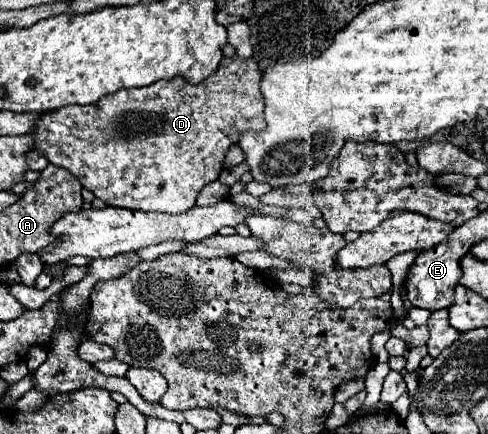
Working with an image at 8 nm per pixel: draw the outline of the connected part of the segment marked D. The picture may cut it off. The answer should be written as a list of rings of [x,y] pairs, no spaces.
[[[233,54],[233,58],[225,58],[223,64],[219,64],[219,68],[215,70],[215,74],[211,74],[207,80],[199,82],[199,84],[189,84],[187,80],[183,80],[181,76],[175,76],[171,80],[159,80],[147,88],[131,88],[127,92],[115,92],[115,96],[105,96],[103,100],[89,104],[89,106],[69,106],[69,108],[59,108],[55,112],[47,112],[41,116],[39,124],[35,126],[35,132],[31,132],[35,136],[35,148],[39,152],[43,152],[51,164],[67,168],[85,188],[89,188],[97,198],[101,198],[103,202],[107,202],[109,206],[119,206],[119,208],[131,208],[131,210],[155,210],[155,212],[171,212],[171,214],[179,214],[189,210],[191,206],[195,206],[195,198],[199,194],[199,190],[217,180],[219,174],[223,172],[223,160],[227,150],[237,144],[241,132],[261,132],[265,128],[265,120],[263,120],[263,100],[261,100],[261,90],[259,90],[259,82],[261,82],[261,70],[257,66],[257,62],[253,58],[239,58]]]

